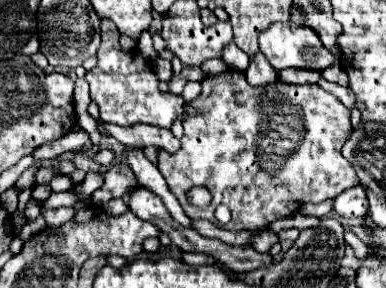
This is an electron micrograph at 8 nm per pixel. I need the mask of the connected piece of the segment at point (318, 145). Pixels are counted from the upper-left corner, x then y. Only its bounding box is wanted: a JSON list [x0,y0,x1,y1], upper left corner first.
[158,70,358,232]

